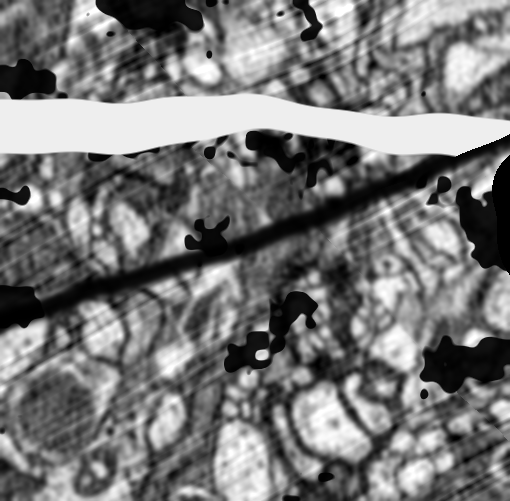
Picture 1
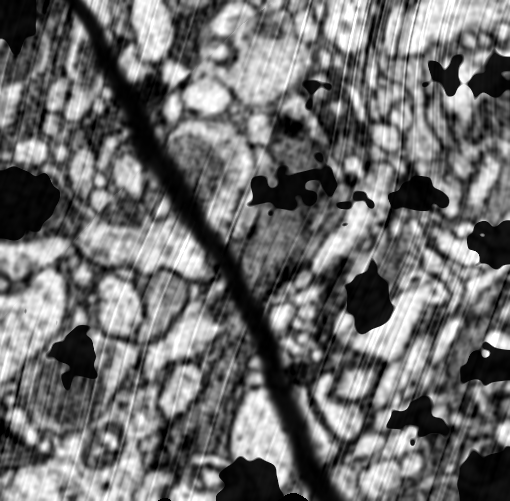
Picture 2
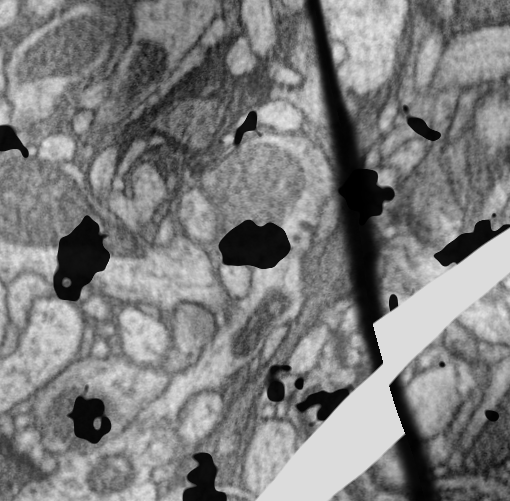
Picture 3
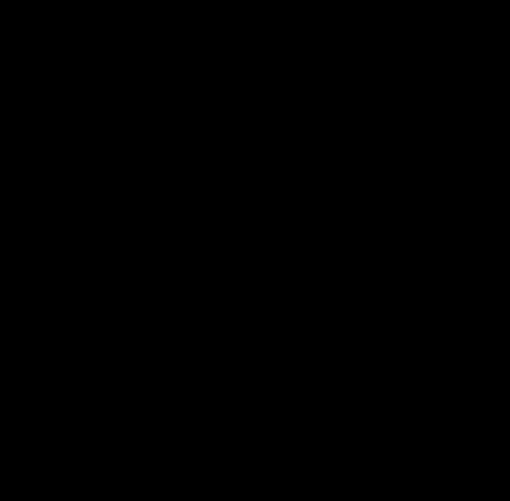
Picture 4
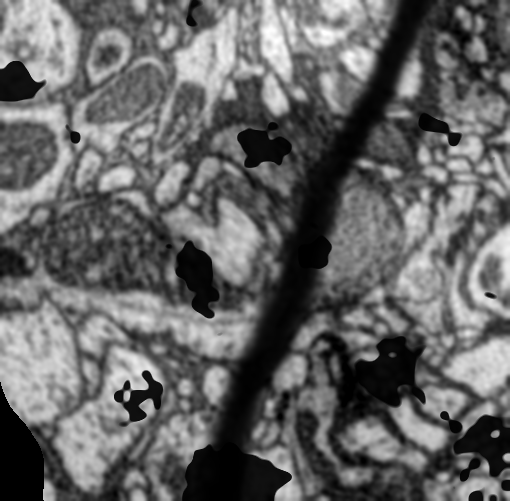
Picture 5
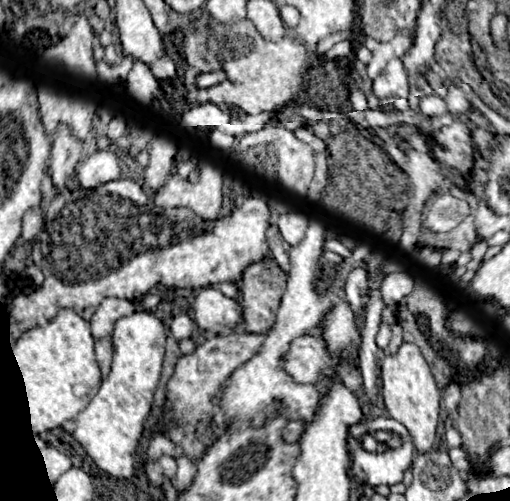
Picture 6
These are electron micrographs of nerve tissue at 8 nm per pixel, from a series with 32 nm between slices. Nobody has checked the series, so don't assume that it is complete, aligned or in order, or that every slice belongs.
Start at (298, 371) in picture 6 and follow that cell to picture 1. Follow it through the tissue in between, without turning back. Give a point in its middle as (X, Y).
(166, 427)

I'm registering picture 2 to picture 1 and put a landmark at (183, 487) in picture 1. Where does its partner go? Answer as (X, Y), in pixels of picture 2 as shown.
(196, 455)

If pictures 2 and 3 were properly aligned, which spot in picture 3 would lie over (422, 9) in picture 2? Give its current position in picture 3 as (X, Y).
(460, 44)

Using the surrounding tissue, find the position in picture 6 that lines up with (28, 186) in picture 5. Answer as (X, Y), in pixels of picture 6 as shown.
(10, 196)

